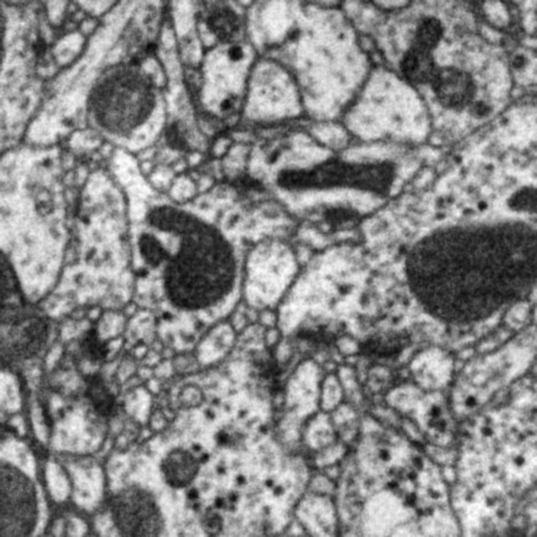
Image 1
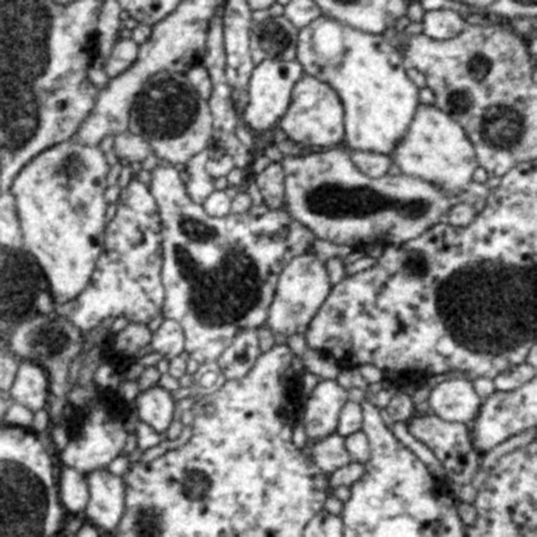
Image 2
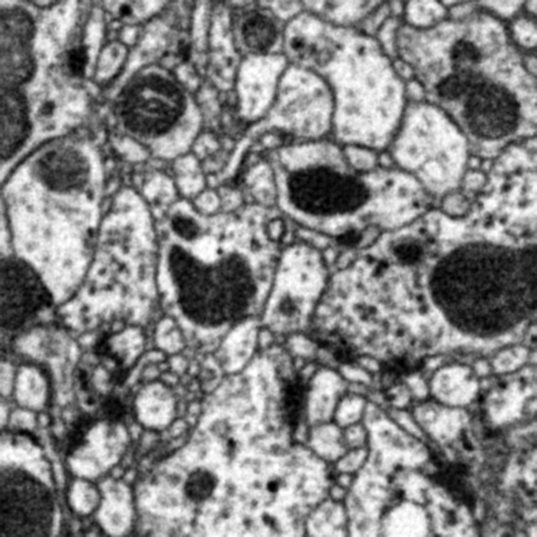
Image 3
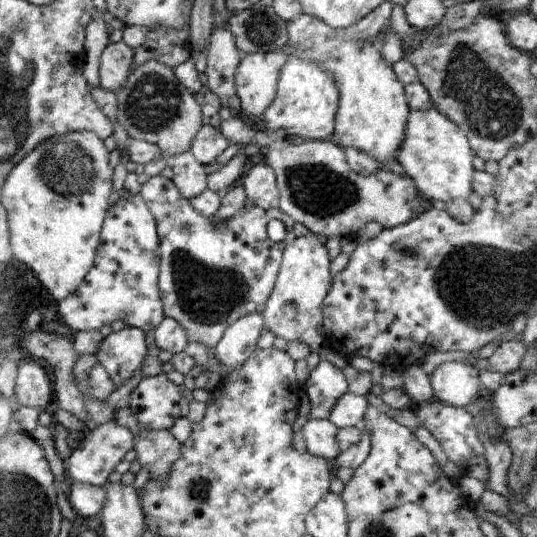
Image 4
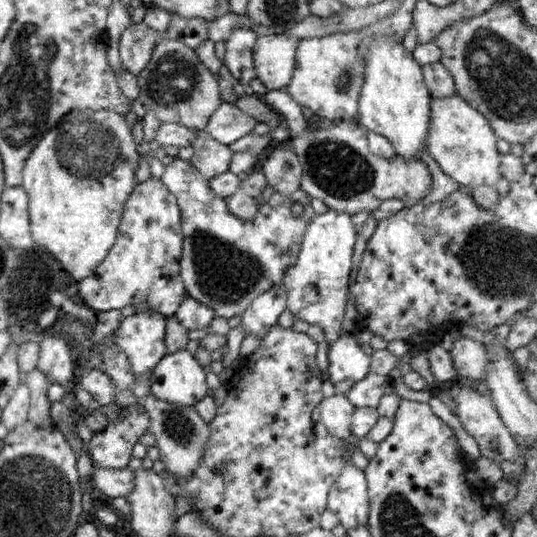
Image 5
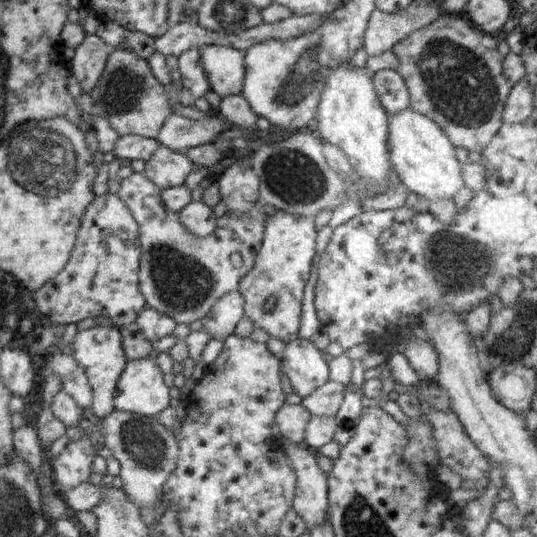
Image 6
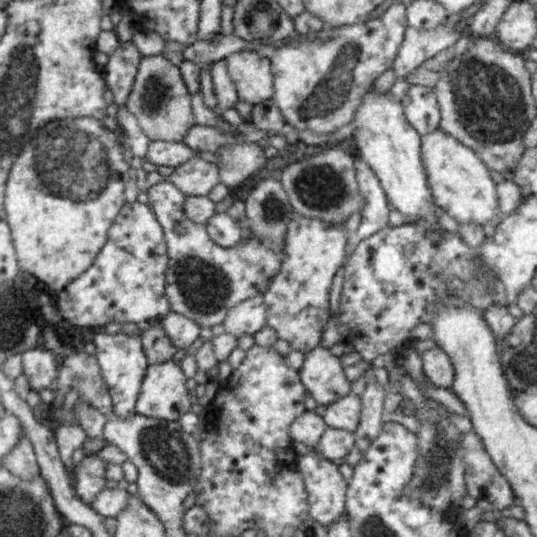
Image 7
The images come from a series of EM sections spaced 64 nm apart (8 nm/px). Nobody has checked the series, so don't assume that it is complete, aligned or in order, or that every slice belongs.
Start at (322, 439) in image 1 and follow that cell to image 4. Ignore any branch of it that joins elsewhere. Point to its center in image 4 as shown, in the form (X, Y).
(321, 436)

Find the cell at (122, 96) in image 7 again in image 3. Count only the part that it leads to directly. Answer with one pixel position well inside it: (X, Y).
(111, 62)

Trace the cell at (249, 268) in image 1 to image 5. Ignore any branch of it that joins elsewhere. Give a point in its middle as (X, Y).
(317, 287)

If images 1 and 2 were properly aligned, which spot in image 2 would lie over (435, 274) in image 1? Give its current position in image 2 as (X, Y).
(463, 309)

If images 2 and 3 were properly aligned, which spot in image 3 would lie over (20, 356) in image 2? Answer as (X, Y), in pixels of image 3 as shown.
(17, 361)

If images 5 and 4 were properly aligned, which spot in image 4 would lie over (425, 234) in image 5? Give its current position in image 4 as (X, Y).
(405, 254)

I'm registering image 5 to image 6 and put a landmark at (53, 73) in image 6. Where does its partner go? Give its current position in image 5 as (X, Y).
(102, 58)

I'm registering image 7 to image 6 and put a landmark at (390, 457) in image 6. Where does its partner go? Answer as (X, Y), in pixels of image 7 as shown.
(408, 471)

